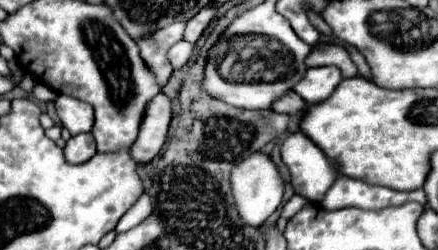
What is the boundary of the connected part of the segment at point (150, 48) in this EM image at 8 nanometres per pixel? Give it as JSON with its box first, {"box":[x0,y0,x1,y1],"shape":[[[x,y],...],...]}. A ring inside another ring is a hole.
{"box":[137,22,183,88],"shape":[[[183,22],[169,24],[167,28],[161,28],[145,38],[137,38],[141,58],[143,58],[145,66],[155,74],[159,88],[163,88],[167,84],[167,80],[173,72],[173,68],[167,60],[167,50],[181,38],[183,38]]]}

